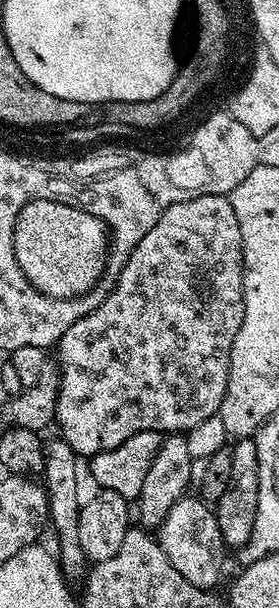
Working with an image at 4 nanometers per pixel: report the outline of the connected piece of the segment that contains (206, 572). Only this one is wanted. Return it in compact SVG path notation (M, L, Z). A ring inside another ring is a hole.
M184 496L173 504L169 511L169 516L157 527L157 541L161 552L193 584L202 590L211 590L219 582L219 577L223 574L223 537L221 528L217 528L214 509L198 496Z

